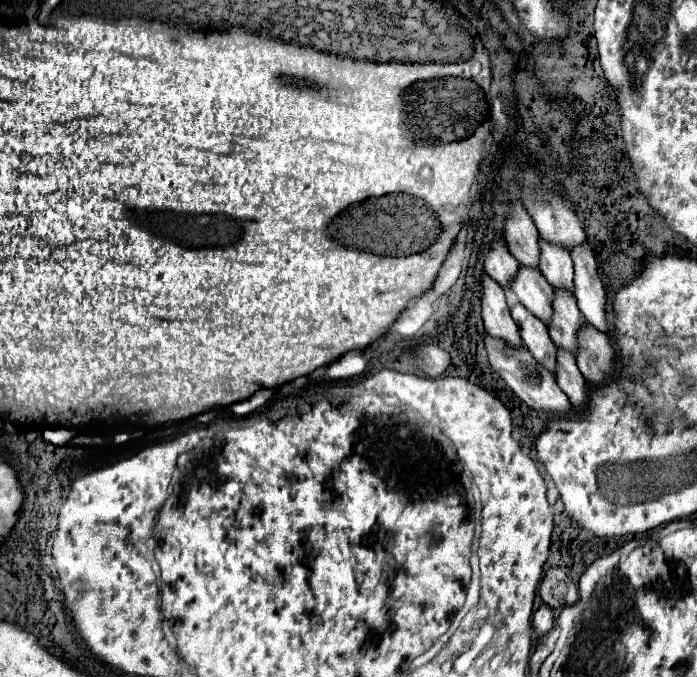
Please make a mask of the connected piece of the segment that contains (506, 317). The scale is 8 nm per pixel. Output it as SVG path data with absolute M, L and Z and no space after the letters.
M481 276L481 316L485 322L485 330L495 336L503 338L513 346L523 344L519 336L519 328L509 314L509 306L505 302L505 290L491 280L491 276Z

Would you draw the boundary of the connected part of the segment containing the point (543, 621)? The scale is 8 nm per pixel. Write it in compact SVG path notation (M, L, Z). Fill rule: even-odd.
M543 604L533 616L533 630L539 636L545 636L551 628L553 628L553 612L551 612L551 608L547 604Z

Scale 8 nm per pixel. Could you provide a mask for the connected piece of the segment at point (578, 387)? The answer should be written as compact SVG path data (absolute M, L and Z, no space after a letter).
M557 348L557 366L555 366L555 378L559 388L567 394L571 404L575 408L583 406L589 398L589 388L587 382L583 380L583 374L579 372L575 364L575 354L573 352L563 352L563 348Z

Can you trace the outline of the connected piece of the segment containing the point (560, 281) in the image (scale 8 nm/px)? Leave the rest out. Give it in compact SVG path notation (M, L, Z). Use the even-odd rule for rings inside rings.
M539 238L539 270L553 288L573 290L573 260L565 248Z

